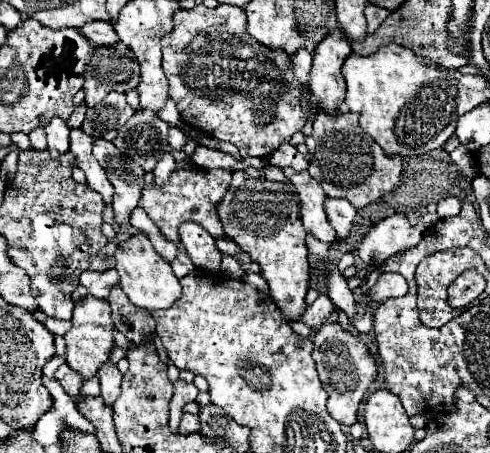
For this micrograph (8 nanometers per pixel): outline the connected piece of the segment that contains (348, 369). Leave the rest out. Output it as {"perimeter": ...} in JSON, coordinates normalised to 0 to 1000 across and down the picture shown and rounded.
{"perimeter":[[[659,711],[639,737],[639,764],[639,790],[647,799],[655,848],[671,865],[667,905],[688,932],[716,940],[729,927],[729,896],[737,892],[745,865],[769,830],[769,799],[761,786],[749,781],[745,759],[716,733],[700,728],[692,711]]]}

